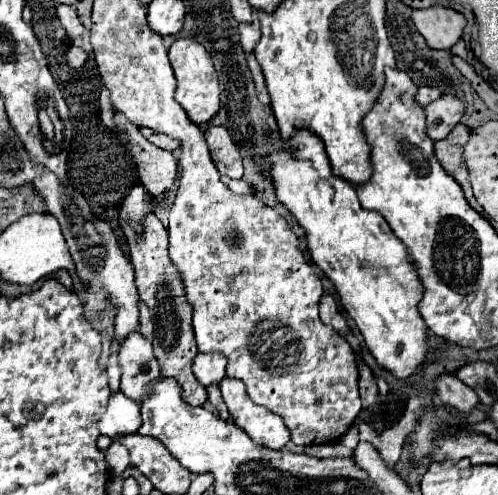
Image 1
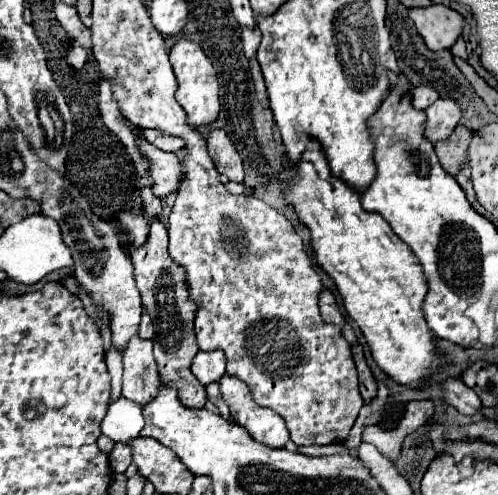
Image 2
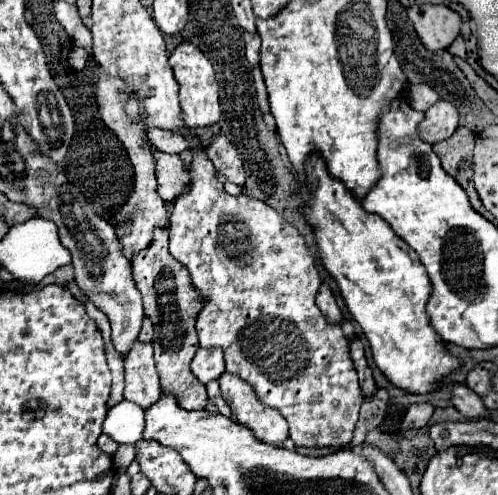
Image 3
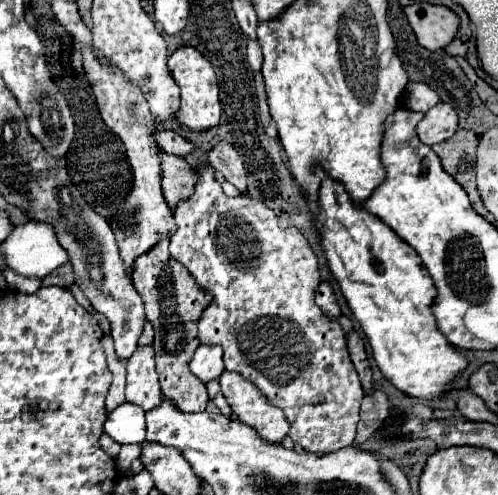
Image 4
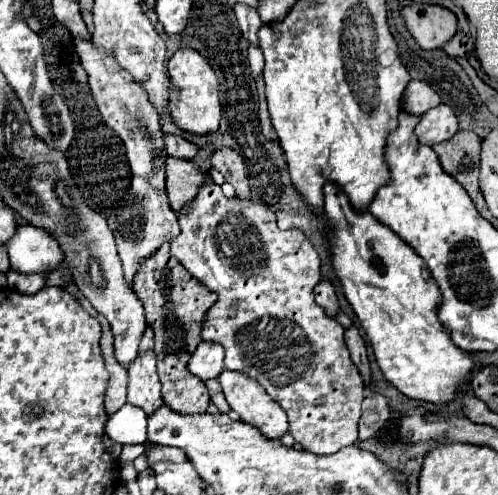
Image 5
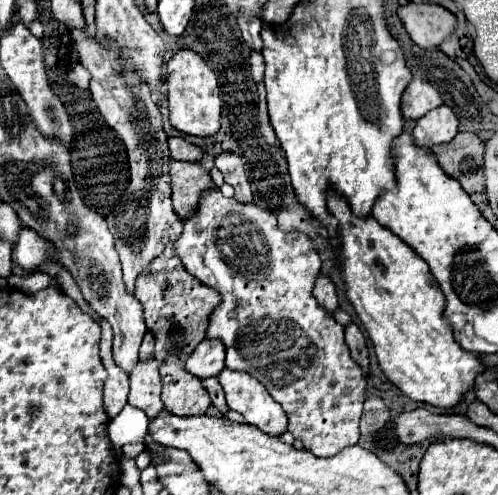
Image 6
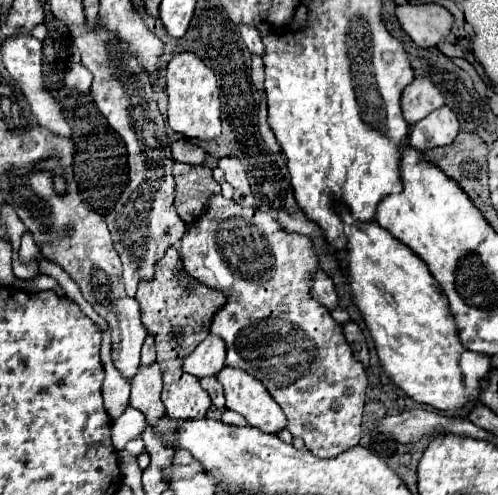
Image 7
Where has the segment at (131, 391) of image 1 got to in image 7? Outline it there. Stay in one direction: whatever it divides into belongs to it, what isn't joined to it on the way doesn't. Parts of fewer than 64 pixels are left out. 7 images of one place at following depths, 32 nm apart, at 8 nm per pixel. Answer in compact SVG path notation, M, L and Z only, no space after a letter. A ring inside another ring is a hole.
M152 364L148 368L138 368L138 374L132 380L130 406L140 410L150 426L156 426L160 416L166 414L166 408L160 400L160 392L162 392L160 366Z

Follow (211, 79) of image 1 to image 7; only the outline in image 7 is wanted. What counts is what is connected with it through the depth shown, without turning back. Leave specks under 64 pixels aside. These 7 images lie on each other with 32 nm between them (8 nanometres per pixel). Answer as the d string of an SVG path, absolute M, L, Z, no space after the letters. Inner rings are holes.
M192 52L176 54L166 68L168 126L184 138L214 140L220 136L220 96L214 72Z

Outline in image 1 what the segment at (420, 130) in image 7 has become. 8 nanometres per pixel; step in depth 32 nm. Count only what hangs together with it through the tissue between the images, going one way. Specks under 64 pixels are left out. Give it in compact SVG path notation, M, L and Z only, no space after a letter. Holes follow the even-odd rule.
M440 96L424 108L426 112L426 134L432 142L446 138L452 128L460 122L464 106L456 96Z

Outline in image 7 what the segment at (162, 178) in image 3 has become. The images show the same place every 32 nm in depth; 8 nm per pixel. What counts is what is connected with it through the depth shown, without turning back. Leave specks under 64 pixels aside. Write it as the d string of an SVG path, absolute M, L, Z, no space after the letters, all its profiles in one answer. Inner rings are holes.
M176 162L172 172L176 178L176 210L186 224L194 224L204 214L208 196L220 194L220 184L206 166Z

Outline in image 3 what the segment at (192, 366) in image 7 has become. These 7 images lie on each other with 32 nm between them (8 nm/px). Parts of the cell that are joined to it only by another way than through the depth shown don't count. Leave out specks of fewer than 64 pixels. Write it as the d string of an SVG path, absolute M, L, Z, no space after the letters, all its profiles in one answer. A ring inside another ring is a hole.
M198 348L190 364L190 370L202 384L218 380L220 374L224 372L222 348Z

